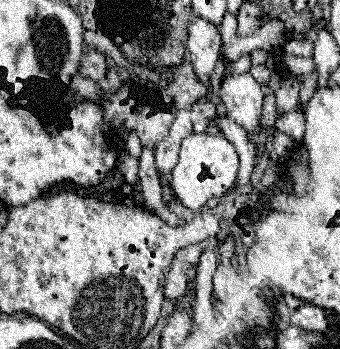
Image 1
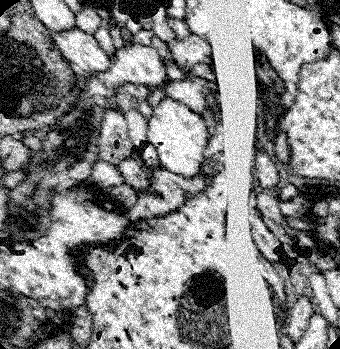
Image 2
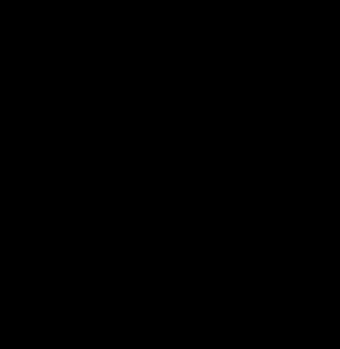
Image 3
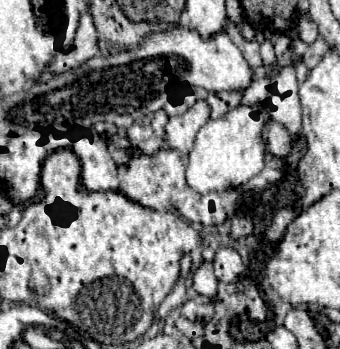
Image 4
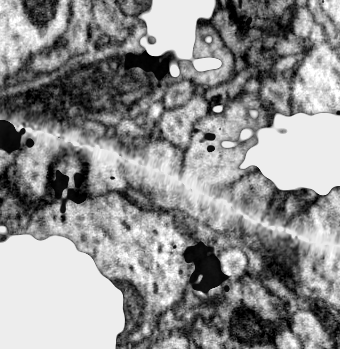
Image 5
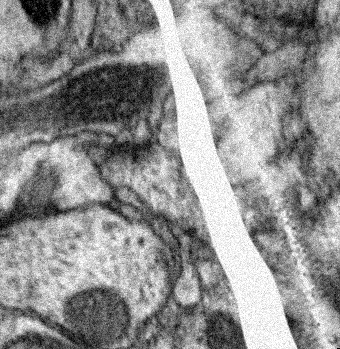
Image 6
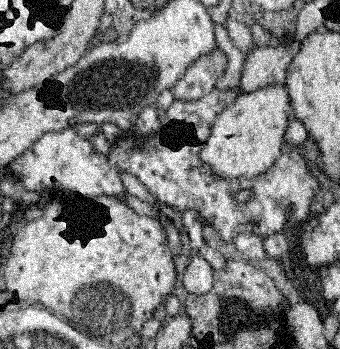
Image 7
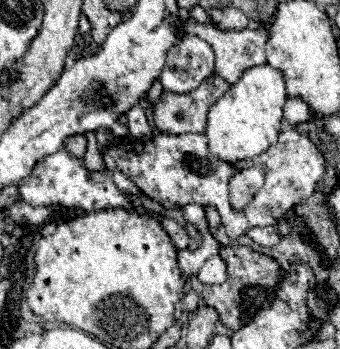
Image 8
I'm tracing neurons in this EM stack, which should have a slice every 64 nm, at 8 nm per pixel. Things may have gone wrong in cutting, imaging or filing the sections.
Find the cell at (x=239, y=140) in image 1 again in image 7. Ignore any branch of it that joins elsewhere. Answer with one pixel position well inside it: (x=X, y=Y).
(x=298, y=133)

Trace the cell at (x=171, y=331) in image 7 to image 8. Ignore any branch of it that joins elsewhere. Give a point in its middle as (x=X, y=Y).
(x=202, y=326)

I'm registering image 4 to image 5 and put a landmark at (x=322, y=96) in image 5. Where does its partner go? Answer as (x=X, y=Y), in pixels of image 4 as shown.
(x=329, y=98)

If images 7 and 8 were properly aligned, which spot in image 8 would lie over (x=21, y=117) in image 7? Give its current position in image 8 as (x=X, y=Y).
(x=14, y=141)

